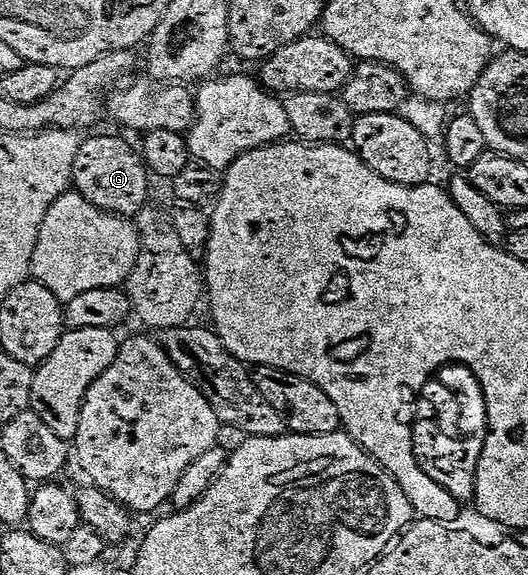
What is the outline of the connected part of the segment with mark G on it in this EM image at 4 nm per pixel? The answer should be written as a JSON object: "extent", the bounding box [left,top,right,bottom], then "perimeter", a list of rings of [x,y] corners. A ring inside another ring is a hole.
{"extent":[73,137,152,218],"perimeter":[[[86,137],[74,164],[73,188],[103,212],[133,218],[149,204],[152,182],[142,154],[118,137]]]}

